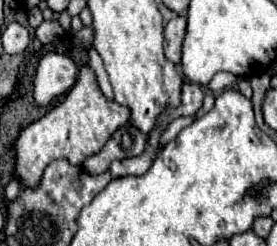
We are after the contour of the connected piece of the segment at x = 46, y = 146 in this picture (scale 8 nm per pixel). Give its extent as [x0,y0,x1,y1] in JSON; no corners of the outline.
[16,65,130,187]

